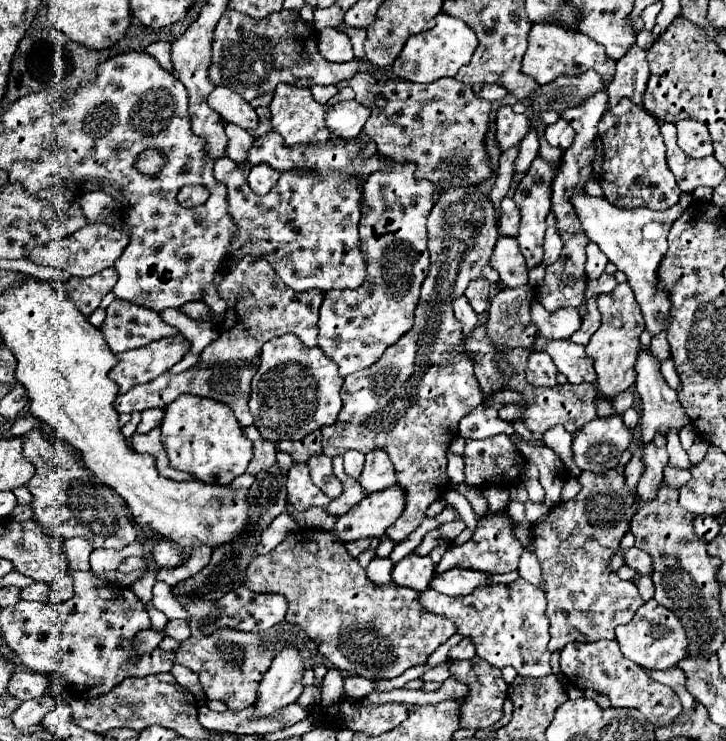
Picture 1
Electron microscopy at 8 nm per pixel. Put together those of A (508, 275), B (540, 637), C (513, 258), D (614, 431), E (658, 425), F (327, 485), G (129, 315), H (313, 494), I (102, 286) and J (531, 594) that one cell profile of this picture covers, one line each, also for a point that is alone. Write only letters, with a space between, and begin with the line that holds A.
A C
B J
D
E
F
G
H
I

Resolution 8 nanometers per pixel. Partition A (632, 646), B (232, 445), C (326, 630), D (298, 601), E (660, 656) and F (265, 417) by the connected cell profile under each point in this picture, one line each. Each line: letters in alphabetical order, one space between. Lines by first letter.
A E
B
C D
F

